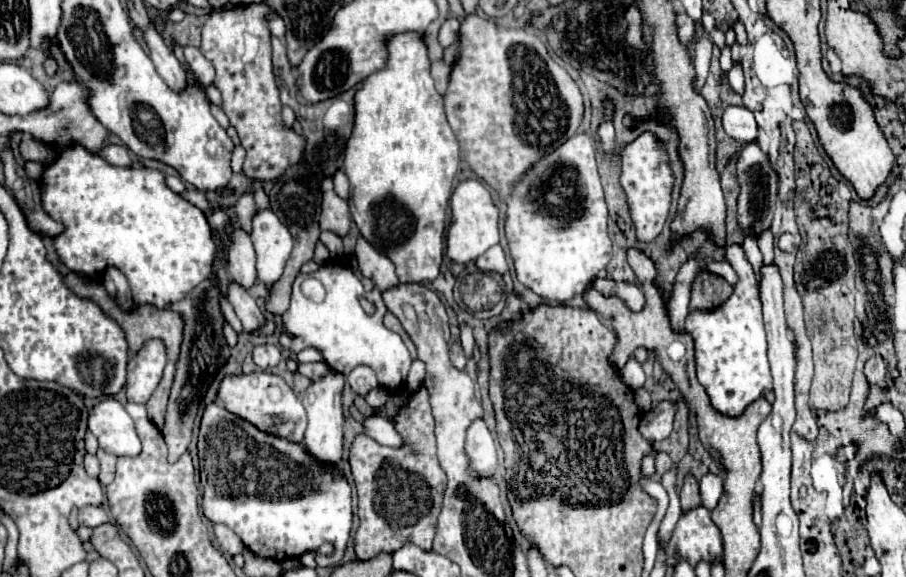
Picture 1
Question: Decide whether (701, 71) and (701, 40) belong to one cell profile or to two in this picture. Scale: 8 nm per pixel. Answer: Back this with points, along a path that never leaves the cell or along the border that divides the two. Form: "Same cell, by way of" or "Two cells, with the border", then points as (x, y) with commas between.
Same cell, by way of (702, 56)

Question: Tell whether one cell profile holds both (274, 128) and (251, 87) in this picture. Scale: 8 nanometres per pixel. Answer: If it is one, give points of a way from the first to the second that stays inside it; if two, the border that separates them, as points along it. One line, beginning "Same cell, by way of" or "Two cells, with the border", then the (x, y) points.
Same cell, by way of (268, 121)

